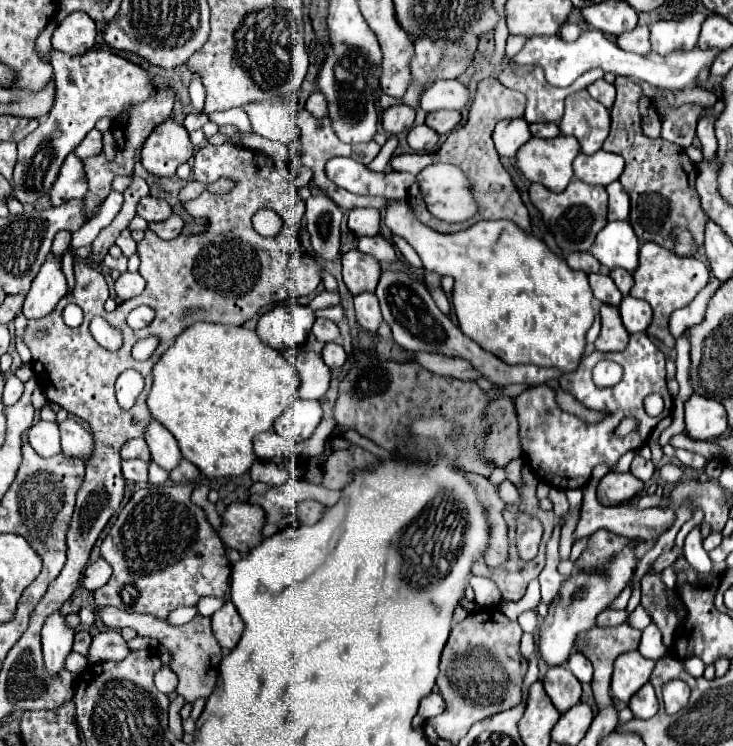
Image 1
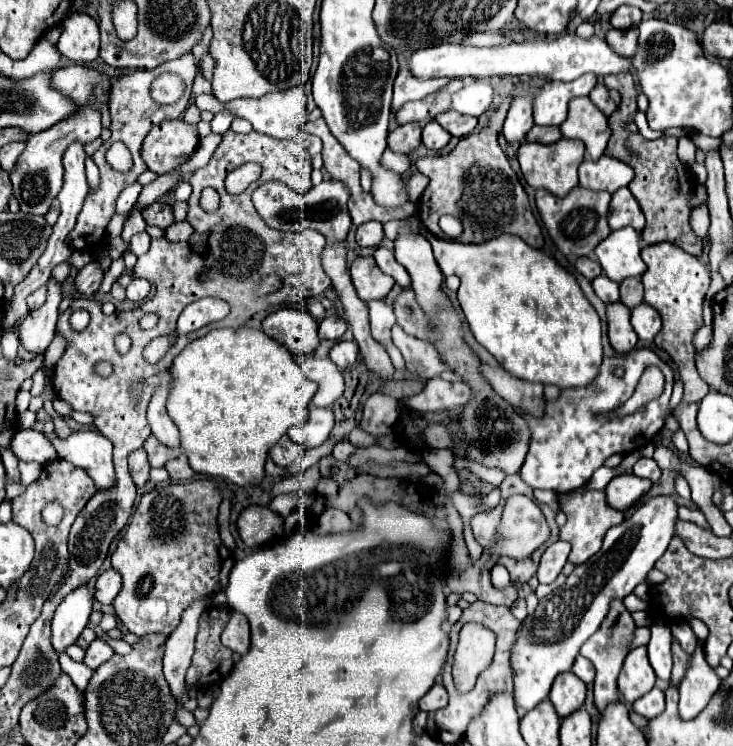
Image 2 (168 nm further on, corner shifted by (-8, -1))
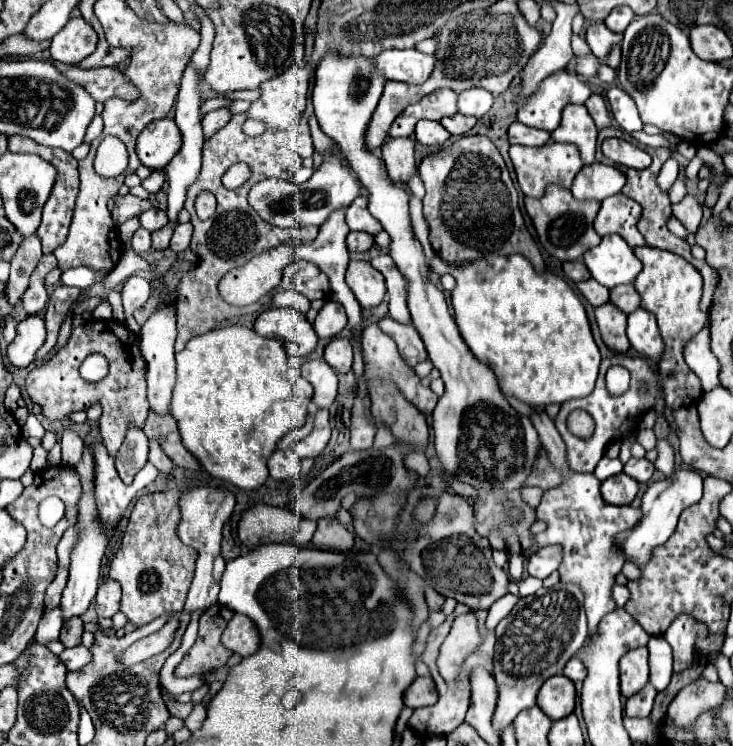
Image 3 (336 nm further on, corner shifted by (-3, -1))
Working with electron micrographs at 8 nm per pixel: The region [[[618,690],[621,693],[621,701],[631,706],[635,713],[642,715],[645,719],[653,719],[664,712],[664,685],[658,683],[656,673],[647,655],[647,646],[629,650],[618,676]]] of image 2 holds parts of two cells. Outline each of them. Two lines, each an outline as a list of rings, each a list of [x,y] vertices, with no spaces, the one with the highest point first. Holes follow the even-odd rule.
[[[647,646],[629,650],[618,676],[621,701],[631,706],[658,683],[656,673],[647,655]]]
[[[657,683],[651,691],[648,691],[648,693],[642,695],[640,699],[634,701],[631,708],[635,713],[645,717],[645,719],[653,719],[653,717],[657,717],[664,712],[664,697],[664,685]]]

